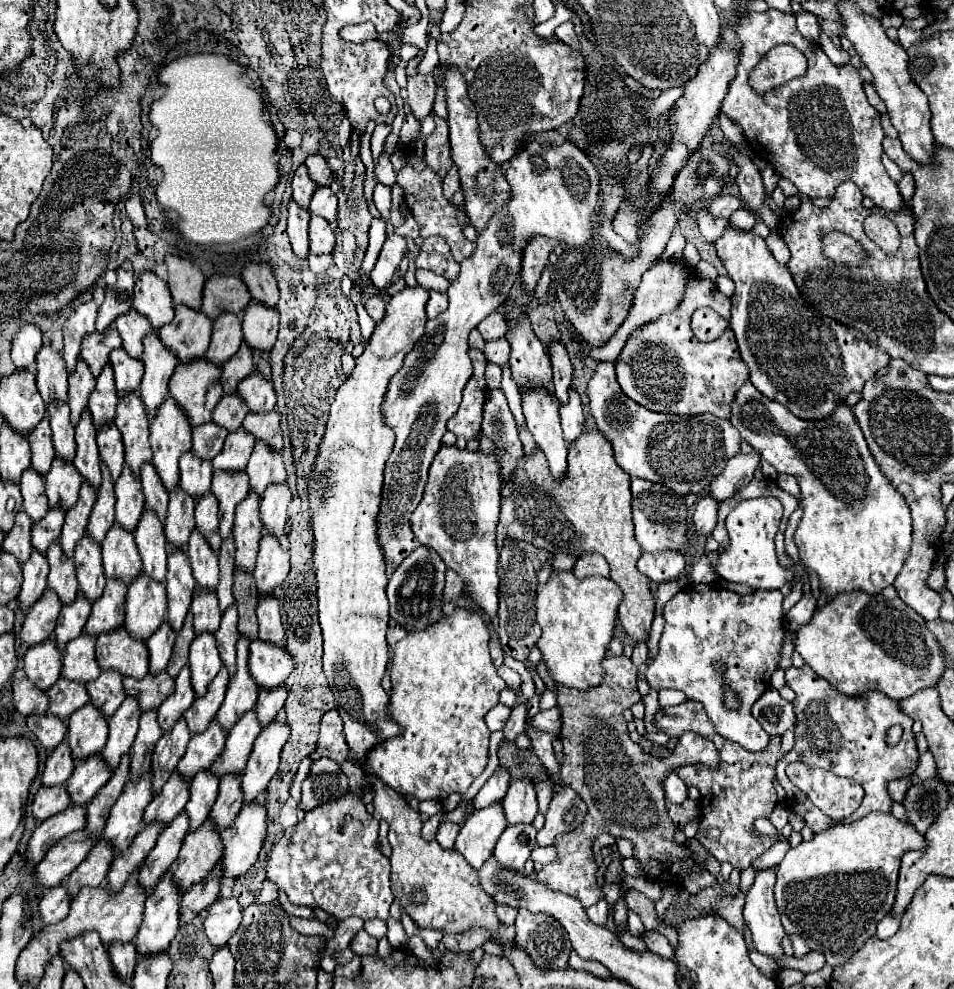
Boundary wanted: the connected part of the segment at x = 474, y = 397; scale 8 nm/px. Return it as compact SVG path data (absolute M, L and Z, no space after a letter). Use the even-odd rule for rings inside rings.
M469 349L469 357L473 365L473 375L463 389L463 401L459 405L459 411L447 423L449 431L453 431L457 437L465 437L467 441L473 439L481 429L483 401L487 397L485 385L487 359L479 349Z

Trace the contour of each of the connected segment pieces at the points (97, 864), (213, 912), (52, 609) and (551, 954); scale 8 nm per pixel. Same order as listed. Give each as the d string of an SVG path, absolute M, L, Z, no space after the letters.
M101 839L91 849L87 859L69 875L69 883L67 883L69 893L77 895L83 885L87 885L87 887L103 885L113 857L115 857L115 849L111 849L111 845L107 845L107 841Z
M235 897L229 899L215 899L215 903L207 909L207 917L203 921L203 929L209 937L209 941L215 947L225 945L231 935L237 931L241 921L241 905Z
M45 589L45 593L39 597L39 601L29 609L23 631L21 631L21 641L25 647L31 647L35 643L43 643L53 635L57 615L61 611L63 603L59 603L59 597L55 591Z
M519 909L515 919L513 945L527 949L535 965L543 969L565 969L571 953L571 941L565 929L553 917L527 909Z

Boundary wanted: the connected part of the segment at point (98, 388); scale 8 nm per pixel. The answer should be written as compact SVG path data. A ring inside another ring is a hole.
M107 363L89 397L89 411L91 411L93 423L97 427L113 421L117 401L119 401L119 397L117 397L117 389L115 389L115 381L113 381L113 369Z

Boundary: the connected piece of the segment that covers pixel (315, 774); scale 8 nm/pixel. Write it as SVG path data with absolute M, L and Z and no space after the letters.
M321 757L313 761L309 775L301 783L301 807L311 811L319 805L331 803L349 791L347 775L341 771L341 765Z

